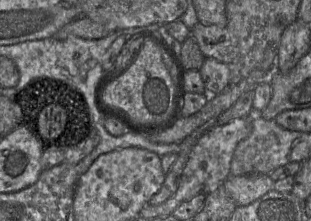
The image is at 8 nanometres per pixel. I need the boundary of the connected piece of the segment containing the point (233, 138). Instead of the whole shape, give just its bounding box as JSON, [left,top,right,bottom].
[183,118,252,194]

